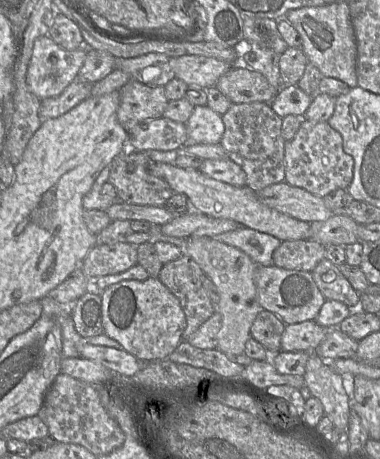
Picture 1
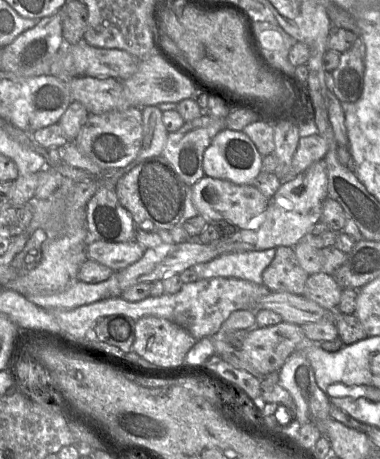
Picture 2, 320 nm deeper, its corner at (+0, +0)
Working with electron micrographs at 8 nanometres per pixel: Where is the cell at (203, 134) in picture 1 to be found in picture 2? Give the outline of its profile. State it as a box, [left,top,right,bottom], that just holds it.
[203,127,263,185]

